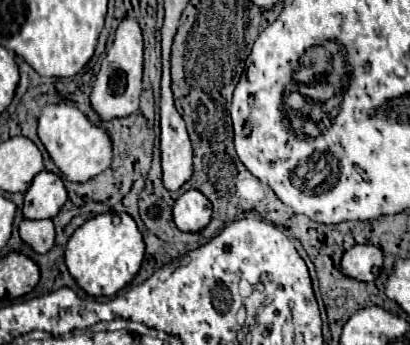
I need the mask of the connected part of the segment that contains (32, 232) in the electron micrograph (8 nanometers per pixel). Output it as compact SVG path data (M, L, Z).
M23 220L19 224L21 240L37 254L47 254L55 242L55 230L51 220Z

